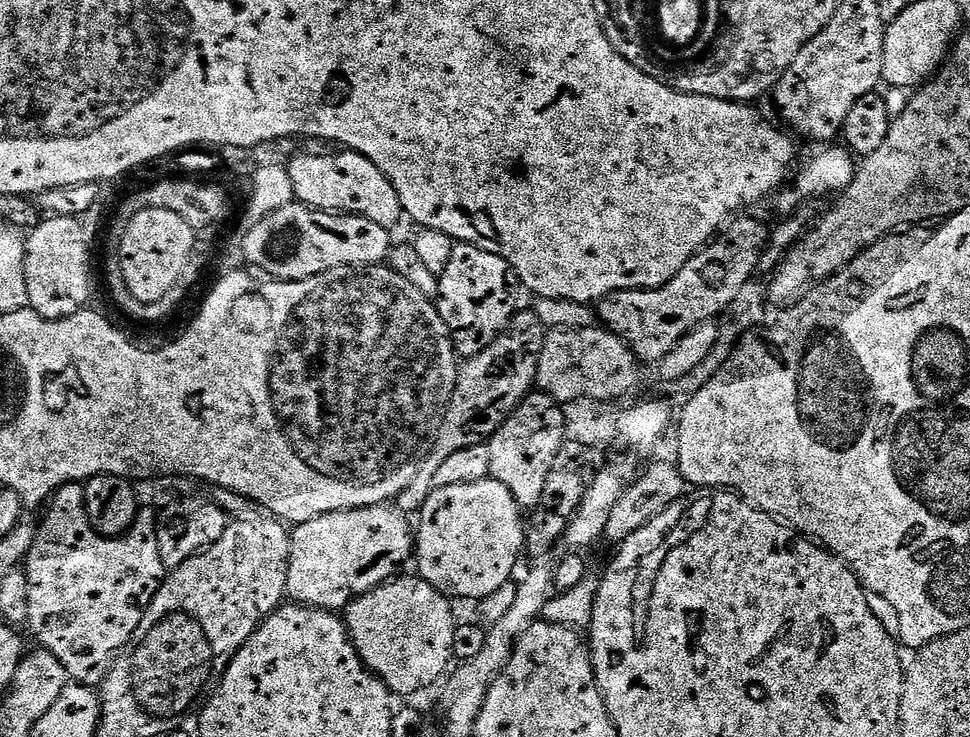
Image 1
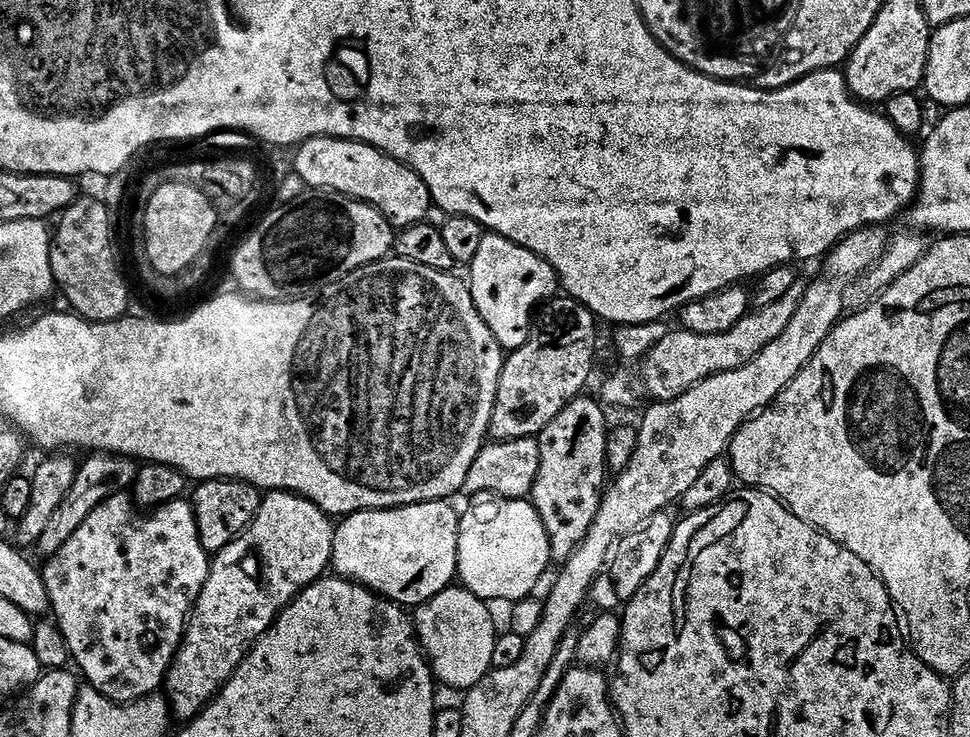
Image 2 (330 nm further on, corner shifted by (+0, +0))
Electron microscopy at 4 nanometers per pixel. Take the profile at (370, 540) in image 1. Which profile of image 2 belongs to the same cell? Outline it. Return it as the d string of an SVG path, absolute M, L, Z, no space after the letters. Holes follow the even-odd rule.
M423 500L420 504L404 504L400 508L361 510L352 513L351 516L343 517L343 519L336 524L336 537L334 538L334 546L332 547L331 567L335 569L341 577L353 582L359 582L363 584L365 588L401 606L409 606L408 604L423 606L427 604L428 601L433 600L438 594L442 594L447 588L453 587L458 580L458 573L460 571L460 541L462 539L462 516L461 513L456 513L450 505L451 503L449 503L448 500Z

